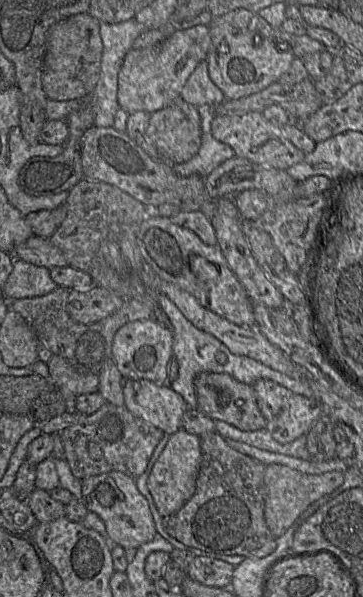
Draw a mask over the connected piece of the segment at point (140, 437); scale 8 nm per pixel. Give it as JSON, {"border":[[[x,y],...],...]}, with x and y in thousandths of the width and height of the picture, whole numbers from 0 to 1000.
{"border":[[[292,673],[256,693],[215,693],[215,704],[171,720],[165,734],[176,747],[176,771],[218,804],[306,789],[328,789],[375,802],[405,784],[452,727],[444,719],[366,695],[342,678]]]}

